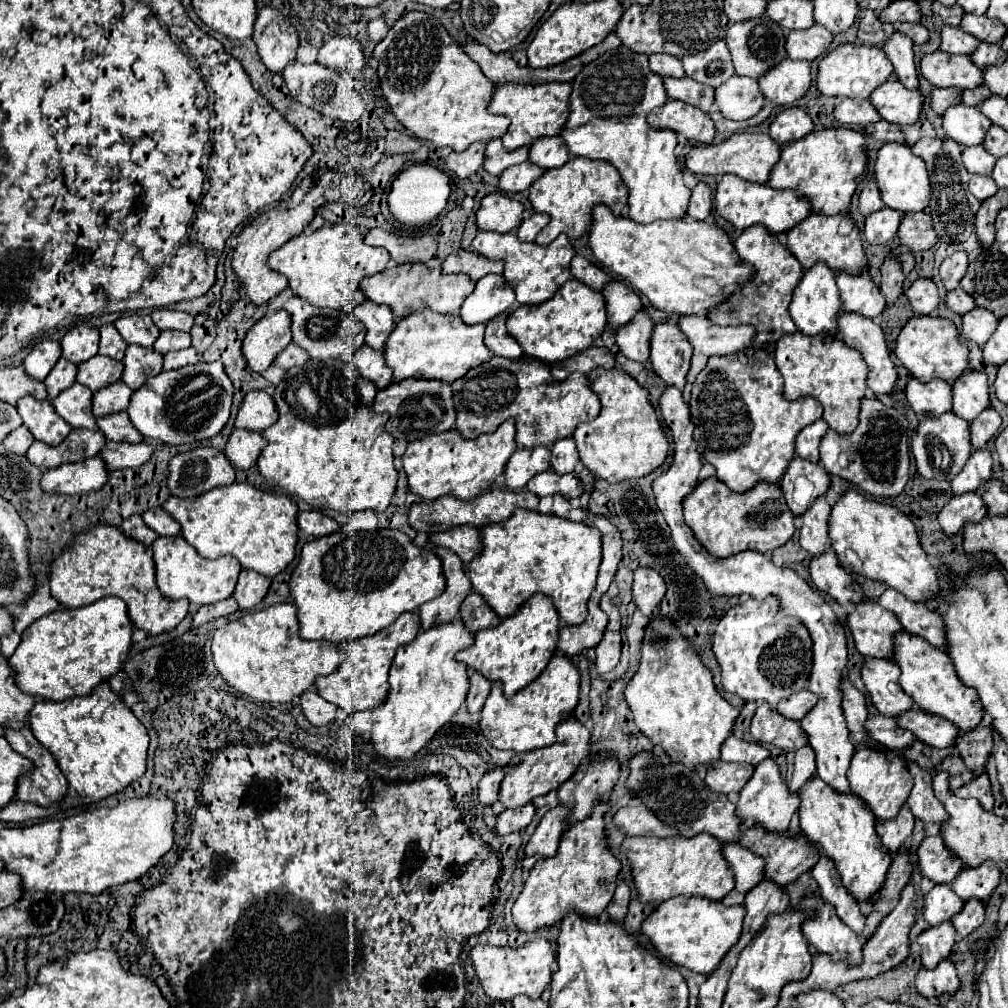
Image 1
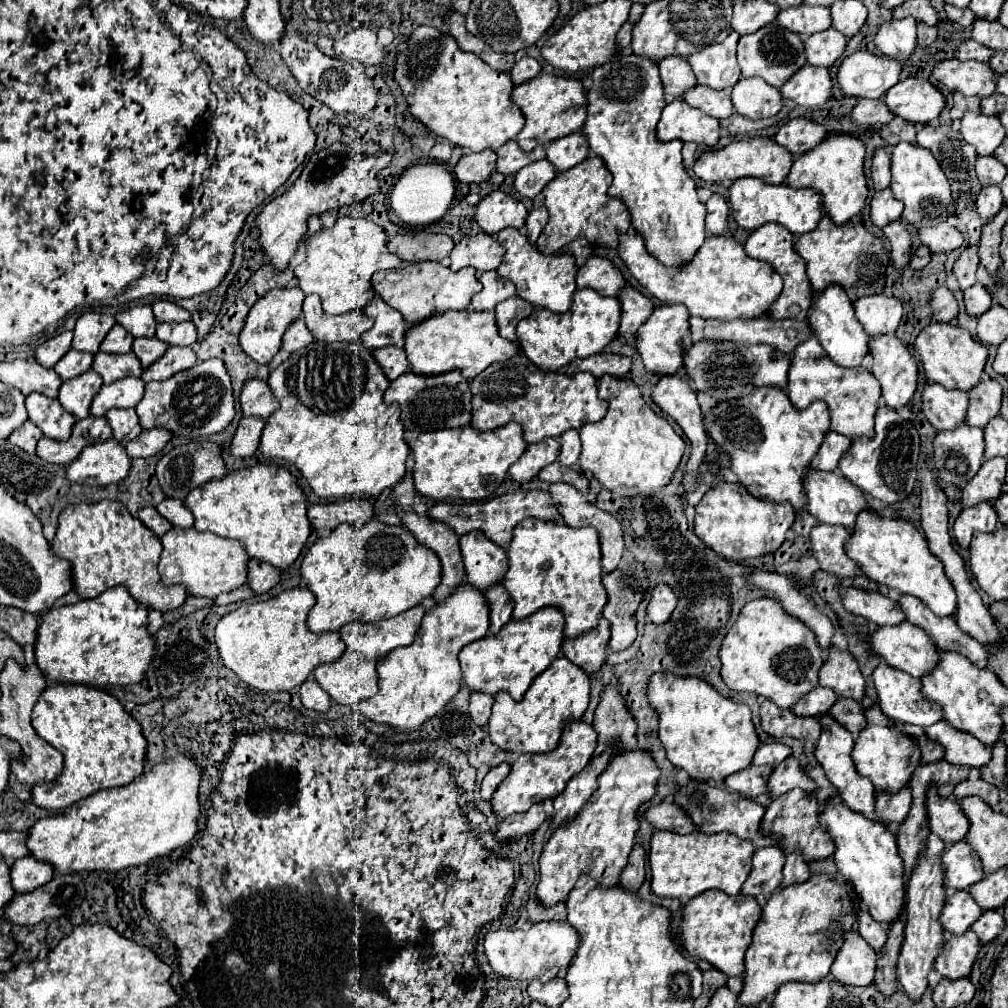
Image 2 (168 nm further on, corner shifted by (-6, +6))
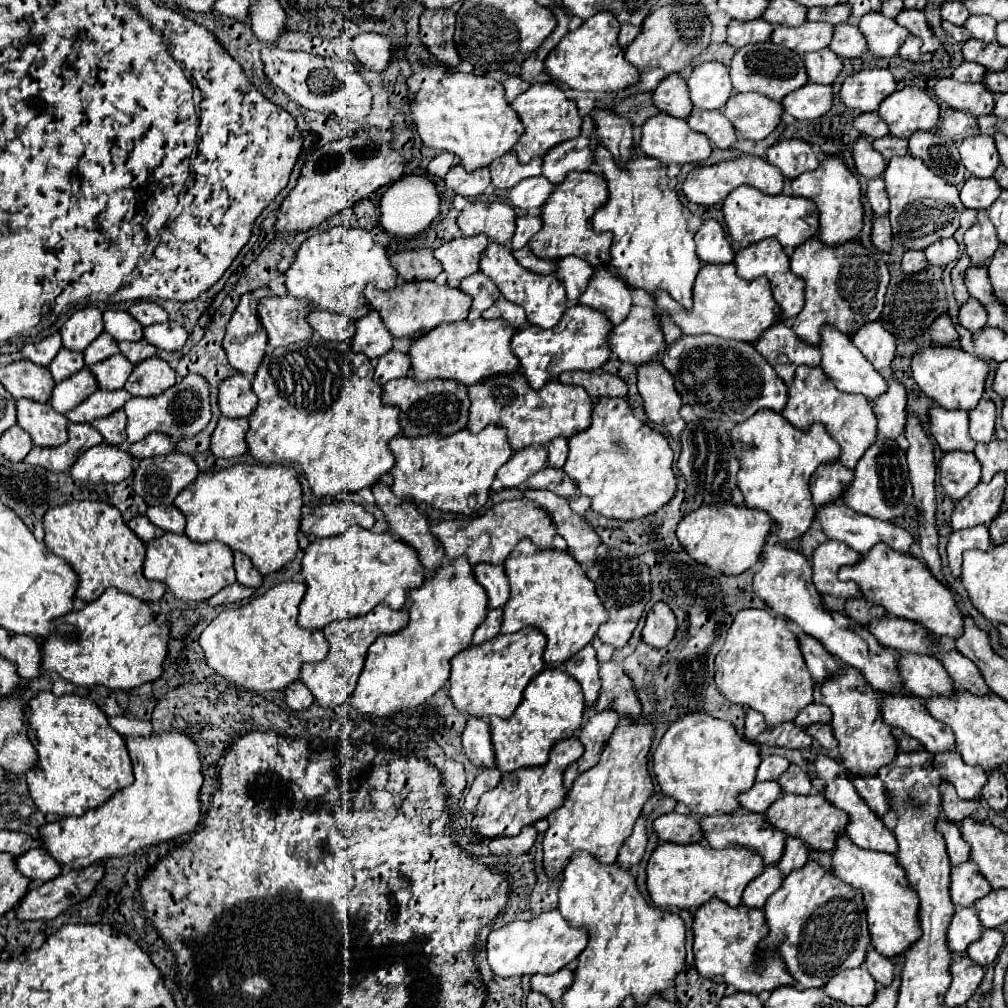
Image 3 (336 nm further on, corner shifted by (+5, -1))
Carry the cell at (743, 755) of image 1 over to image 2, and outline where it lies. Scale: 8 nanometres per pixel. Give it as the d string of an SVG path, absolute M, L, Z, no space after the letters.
M767 742L767 744L759 746L759 752L755 752L753 764L757 764L757 766L761 766L761 764L777 766L779 762L783 762L789 756L791 756L791 748L789 746L777 744L777 742Z

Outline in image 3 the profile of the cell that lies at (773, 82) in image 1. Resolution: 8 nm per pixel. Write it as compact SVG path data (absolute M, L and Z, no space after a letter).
M806 83L782 99L782 107L796 119L818 119L832 107L832 87Z

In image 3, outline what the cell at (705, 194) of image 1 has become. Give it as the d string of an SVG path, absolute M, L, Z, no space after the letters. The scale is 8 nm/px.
M704 219L696 237L696 253L704 263L730 263L734 251L716 219Z

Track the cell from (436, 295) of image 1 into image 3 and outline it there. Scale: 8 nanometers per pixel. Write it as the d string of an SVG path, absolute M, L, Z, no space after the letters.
M402 281L388 293L372 287L370 283L364 289L364 297L368 299L368 305L380 313L382 321L386 323L388 331L394 337L408 337L408 339L416 339L440 323L466 319L472 301L468 295L464 295L464 291L448 285L436 285L434 281Z

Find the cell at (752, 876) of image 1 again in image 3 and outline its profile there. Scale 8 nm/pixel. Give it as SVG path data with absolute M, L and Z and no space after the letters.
M766 865L764 871L752 883L748 883L748 887L744 889L742 903L748 907L754 907L754 909L762 909L766 899L780 887L782 879L784 877L780 875L776 865Z

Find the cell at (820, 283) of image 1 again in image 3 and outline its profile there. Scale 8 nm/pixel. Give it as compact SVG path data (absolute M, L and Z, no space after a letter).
M832 325L822 327L822 337L820 337L818 349L822 353L820 367L824 369L828 379L834 383L834 387L838 387L840 391L860 393L872 401L886 391L884 377L872 367L872 363L868 363L868 359L864 359L864 355L860 355L860 351L856 351L852 339L848 335L844 335L842 331L838 331L836 327L832 327Z

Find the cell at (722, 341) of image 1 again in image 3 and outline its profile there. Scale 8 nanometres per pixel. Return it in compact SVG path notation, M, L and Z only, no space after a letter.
M784 323L768 327L768 331L760 335L760 343L754 343L754 347L768 359L768 363L772 363L784 383L790 383L798 365L820 365L820 351L816 351L814 345L804 343L794 329Z

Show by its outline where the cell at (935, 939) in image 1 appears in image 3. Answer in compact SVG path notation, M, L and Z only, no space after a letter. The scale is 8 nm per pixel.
M964 953L952 961L950 975L952 975L952 983L944 993L944 1003L948 1007L958 1007L958 1005L964 1005L976 991L978 983L984 977L984 967L980 967L978 963L972 963L972 959L968 959L968 955Z

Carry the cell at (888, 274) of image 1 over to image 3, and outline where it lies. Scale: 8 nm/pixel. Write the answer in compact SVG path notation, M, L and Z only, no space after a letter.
M880 217L880 219L874 219L874 225L872 225L872 245L884 253L890 253L892 251L892 229L890 229L890 221L888 217Z

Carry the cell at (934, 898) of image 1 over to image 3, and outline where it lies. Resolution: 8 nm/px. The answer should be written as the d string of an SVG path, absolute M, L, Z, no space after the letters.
M960 907L954 911L952 921L948 925L946 937L948 937L948 947L952 953L964 953L966 947L980 939L984 927L978 921L978 915L972 907Z

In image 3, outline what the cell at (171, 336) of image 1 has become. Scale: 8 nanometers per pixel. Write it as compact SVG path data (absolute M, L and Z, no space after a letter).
M174 321L144 327L144 339L162 351L178 351L184 347L188 333Z

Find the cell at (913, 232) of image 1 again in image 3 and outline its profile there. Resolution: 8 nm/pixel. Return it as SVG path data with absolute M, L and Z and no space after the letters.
M954 237L950 239L940 239L936 243L932 243L930 247L924 249L926 259L930 265L948 265L950 261L954 261L958 257L958 243L954 241Z

